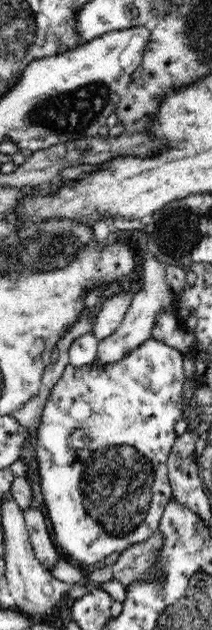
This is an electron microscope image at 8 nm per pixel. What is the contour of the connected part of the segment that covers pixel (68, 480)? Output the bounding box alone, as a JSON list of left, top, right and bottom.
[35,337,187,569]

